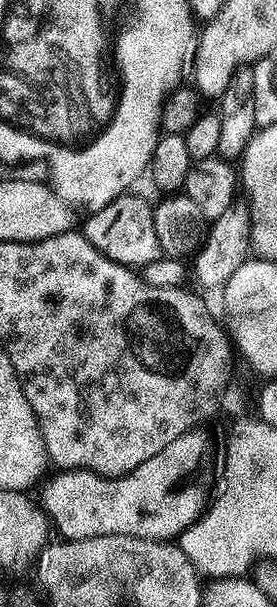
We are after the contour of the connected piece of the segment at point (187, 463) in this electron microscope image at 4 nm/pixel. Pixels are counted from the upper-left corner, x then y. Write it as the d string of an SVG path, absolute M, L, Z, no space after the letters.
M190 431L179 435L175 443L167 443L159 455L151 455L147 463L139 463L135 471L122 477L101 477L88 469L54 472L54 477L50 476L40 486L39 505L48 517L48 524L54 530L57 528L66 541L103 535L131 535L168 541L180 535L204 510L207 493L205 497L201 476L208 461L208 439L201 431Z

